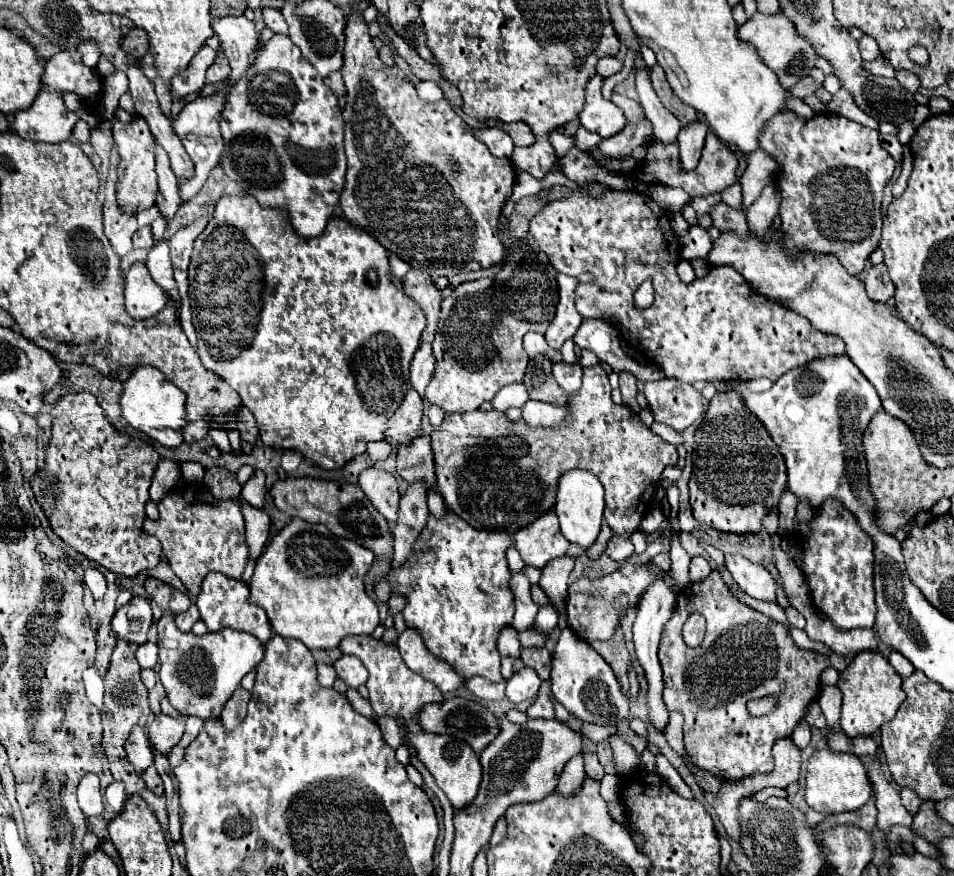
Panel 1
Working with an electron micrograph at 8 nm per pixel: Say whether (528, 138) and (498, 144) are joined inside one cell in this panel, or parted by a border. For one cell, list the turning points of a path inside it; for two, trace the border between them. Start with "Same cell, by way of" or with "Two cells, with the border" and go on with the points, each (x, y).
Two cells, with the border (487, 126), (496, 126), (497, 128), (501, 128), (503, 132), (506, 132), (511, 137), (514, 147)

